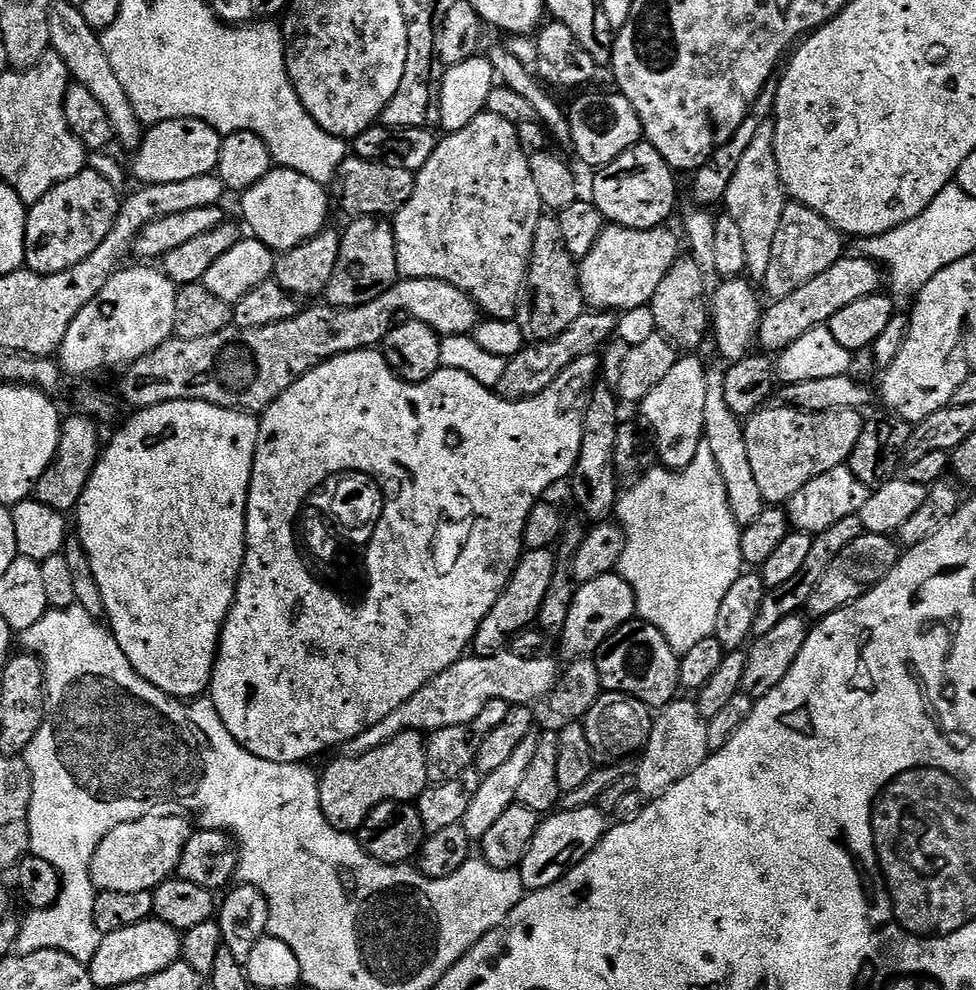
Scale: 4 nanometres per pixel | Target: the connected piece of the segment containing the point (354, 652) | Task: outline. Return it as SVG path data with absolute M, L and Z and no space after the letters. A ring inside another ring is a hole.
M383 351L347 352L319 364L317 368L311 368L262 413L259 417L260 437L254 454L252 481L248 487L244 569L240 572L240 581L236 583L236 600L220 631L220 648L216 652L210 685L210 699L218 710L218 718L222 718L226 730L230 730L232 737L245 750L258 758L279 764L311 761L311 756L327 748L336 748L339 744L340 747L347 745L349 740L358 738L358 734L370 730L370 726L378 726L386 714L394 714L402 702L410 702L410 698L414 698L414 694L418 694L426 682L462 659L469 651L478 626L482 626L482 618L490 614L506 590L508 580L525 551L524 531L530 510L534 510L536 503L547 497L544 495L559 480L567 481L576 469L578 454L582 450L584 415L592 390L598 383L596 372L598 376L601 368L601 361L595 355L583 356L562 370L562 374L558 374L555 382L542 394L529 400L507 400L495 390L482 386L482 382L470 378L470 374L462 374L462 370L441 367L429 380L423 380L421 384L408 384L389 366ZM336 468L368 468L368 472L376 472L376 476L384 480L384 488L388 488L388 516L384 516L384 524L380 524L380 532L376 532L376 544L372 544L372 556L368 556L368 568L372 568L372 592L368 592L368 600L364 600L360 608L344 608L344 604L332 596L332 592L320 592L320 588L316 588L316 584L304 576L304 568L300 568L300 560L296 560L296 552L292 552L292 512L296 512L300 496L304 496L304 492L308 492L316 480L324 480L328 472L336 472Z

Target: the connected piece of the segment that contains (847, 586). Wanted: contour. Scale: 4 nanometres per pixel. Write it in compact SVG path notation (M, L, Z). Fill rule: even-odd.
M864 532L858 538L854 538L854 542L850 542L850 546L846 546L846 550L838 554L838 558L834 558L830 570L826 570L814 594L810 594L806 605L807 615L813 621L819 622L830 614L858 602L858 598L870 594L874 586L878 586L886 579L890 570L894 570L901 555L901 545L891 535L883 536L873 532Z

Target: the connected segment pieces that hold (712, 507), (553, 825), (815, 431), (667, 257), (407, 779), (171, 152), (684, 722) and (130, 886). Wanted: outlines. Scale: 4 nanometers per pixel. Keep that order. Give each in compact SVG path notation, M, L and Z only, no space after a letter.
M702 442L698 446L698 454L694 454L694 462L690 462L688 468L673 470L663 466L653 466L635 481L633 488L628 488L619 493L615 515L618 517L618 523L624 530L626 538L626 550L620 559L618 575L626 581L634 590L636 595L636 611L639 619L645 620L650 626L657 628L670 642L670 646L678 654L691 650L697 642L702 642L706 638L715 636L716 623L718 622L718 609L722 606L722 598L726 598L726 590L734 586L734 582L740 577L742 569L745 567L742 558L742 546L740 545L741 525L736 523L734 514L730 510L730 502L726 494L726 482L722 480L722 470L718 470L718 461L714 458L714 453L710 450L707 442Z
M596 806L578 810L556 810L547 818L541 819L538 834L534 834L534 842L530 842L530 850L526 850L526 858L518 869L525 889L528 892L537 892L548 888L585 860L610 827L609 821L604 820L607 820L605 813Z
M765 406L747 417L746 451L765 505L784 506L806 482L818 478L818 474L847 465L848 455L864 429L865 417L859 411L850 410L814 414L787 406L772 407Z
M605 227L604 233L594 242L594 250L579 261L580 289L589 309L623 314L651 305L654 290L662 278L670 274L670 266L681 255L682 240L679 235L667 232L667 227L621 228Z
M403 732L402 734L398 734L390 742L378 746L378 750L370 750L361 756L350 756L347 754L341 756L341 760L334 761L325 772L321 771L319 773L320 809L322 810L322 814L326 814L326 822L330 822L330 826L334 826L340 832L347 832L349 834L359 833L360 829L369 823L368 815L370 815L379 804L389 803L388 805L391 805L393 802L414 802L421 794L423 794L425 788L429 787L428 775L426 774L426 740L419 732Z
M167 120L161 124L153 124L143 133L143 140L131 157L130 172L137 176L141 185L165 184L166 182L186 182L186 178L213 175L220 166L221 133L201 120Z
M677 698L665 706L652 721L648 745L639 753L636 765L636 791L645 798L661 796L708 757L708 721L702 718L695 699Z
M149 814L141 820L123 824L102 838L92 859L92 887L97 892L152 892L175 873L194 835L194 828L188 825L187 815L160 815L164 814Z

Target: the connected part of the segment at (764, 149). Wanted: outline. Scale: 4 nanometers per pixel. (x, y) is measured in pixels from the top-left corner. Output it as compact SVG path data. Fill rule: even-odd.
M765 122L758 134L754 134L754 142L750 142L746 154L742 154L738 170L732 172L730 186L722 201L723 207L734 213L738 226L742 226L742 239L746 241L747 275L753 281L763 281L770 270L774 234L778 234L785 203L786 193L776 161L776 126L775 123Z

